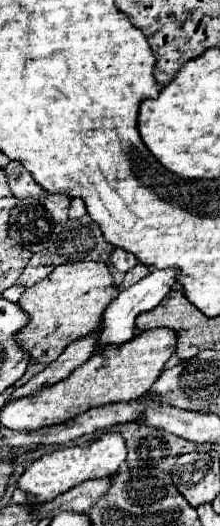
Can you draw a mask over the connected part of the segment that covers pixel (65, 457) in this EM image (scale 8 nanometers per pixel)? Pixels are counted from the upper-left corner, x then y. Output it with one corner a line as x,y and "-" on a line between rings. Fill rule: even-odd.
104,433
100,439
96,439
86,447
68,447
68,449
42,455
40,459
36,459
26,467
26,471
18,481
18,487
28,495
30,503
52,501
54,497
70,491
72,487
88,479
102,479
114,475
124,463
124,459
126,459
124,437
120,437
120,433

